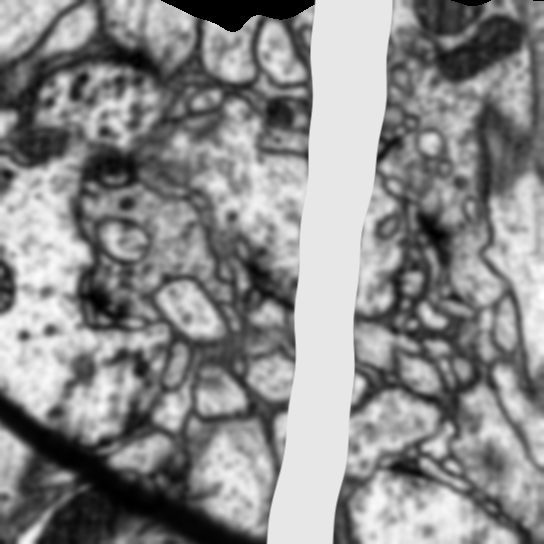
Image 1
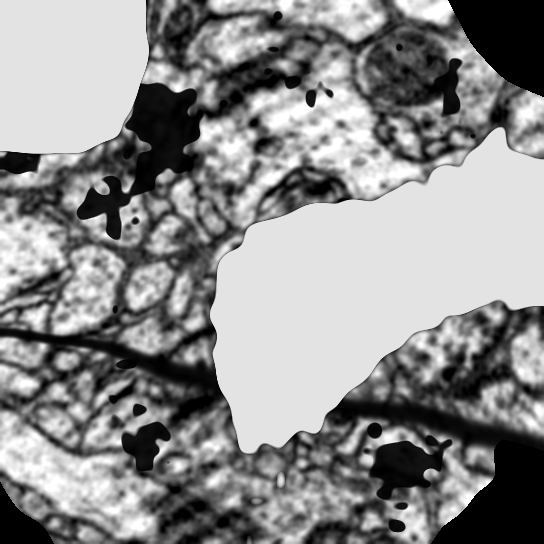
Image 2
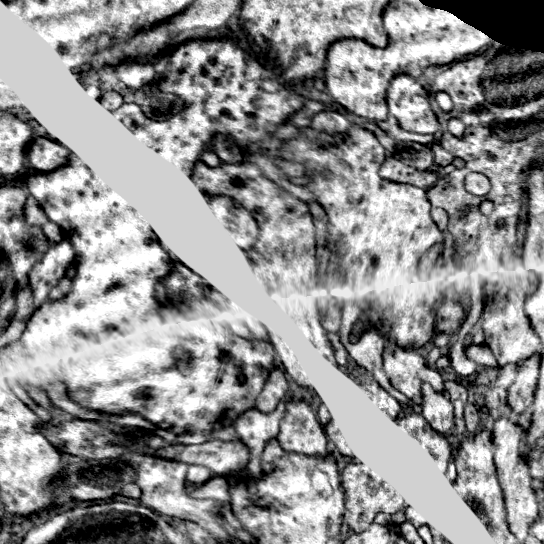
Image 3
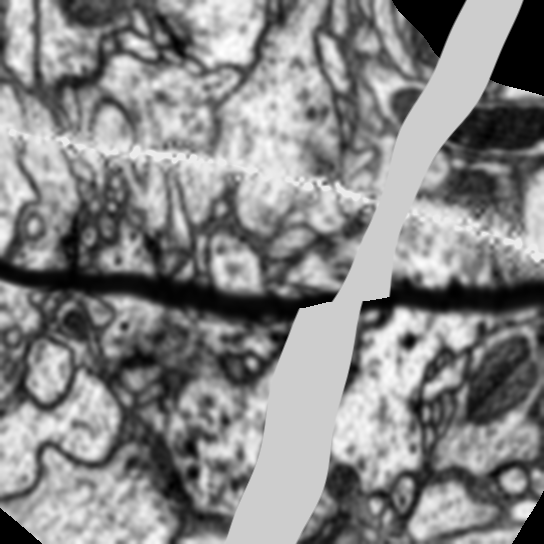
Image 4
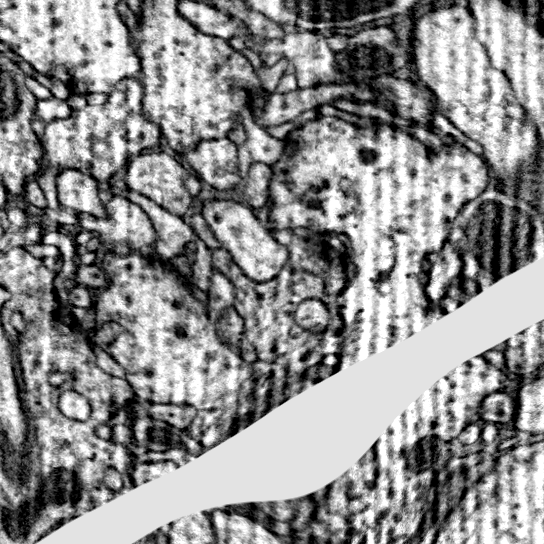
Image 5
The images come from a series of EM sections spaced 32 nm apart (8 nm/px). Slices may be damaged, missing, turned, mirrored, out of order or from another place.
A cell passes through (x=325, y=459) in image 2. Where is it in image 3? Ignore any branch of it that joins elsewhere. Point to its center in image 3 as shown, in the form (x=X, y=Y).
(x=444, y=158)

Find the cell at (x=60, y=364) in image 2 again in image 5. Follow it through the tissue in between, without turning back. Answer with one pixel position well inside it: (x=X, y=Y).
(x=35, y=196)

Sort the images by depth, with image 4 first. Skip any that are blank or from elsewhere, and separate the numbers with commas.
4, 5, 3, 1, 2

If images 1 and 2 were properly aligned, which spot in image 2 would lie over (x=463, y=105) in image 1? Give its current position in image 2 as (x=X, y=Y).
(x=284, y=516)

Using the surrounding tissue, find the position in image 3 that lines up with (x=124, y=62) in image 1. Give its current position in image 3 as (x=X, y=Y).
(x=250, y=58)

